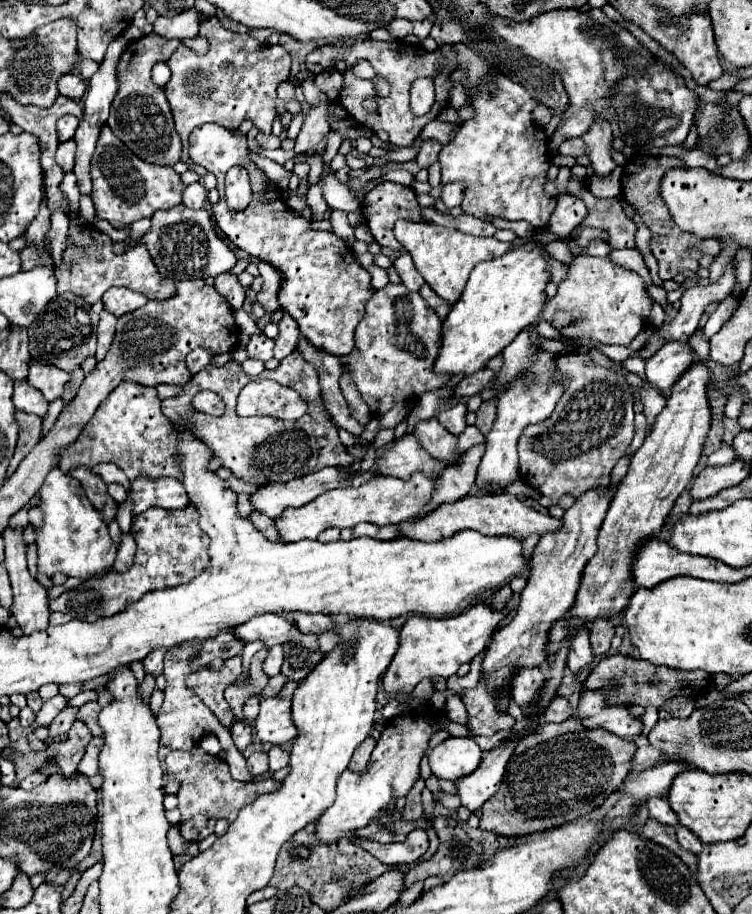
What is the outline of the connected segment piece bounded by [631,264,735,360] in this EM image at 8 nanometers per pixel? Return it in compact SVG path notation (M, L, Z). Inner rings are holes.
M729 264L719 282L715 282L711 286L707 284L707 286L687 288L683 298L681 298L681 302L683 302L681 310L671 320L669 328L667 330L663 330L663 328L655 330L653 336L649 338L649 342L641 350L633 352L631 356L639 356L639 358L647 360L647 358L651 358L651 354L655 354L667 342L685 342L685 340L689 340L689 336L699 326L699 318L701 318L705 306L711 304L711 302L717 302L717 300L725 300L731 294L733 284L735 284L733 264Z

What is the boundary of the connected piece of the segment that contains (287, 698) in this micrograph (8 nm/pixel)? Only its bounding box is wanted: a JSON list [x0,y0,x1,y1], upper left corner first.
[255,680,299,744]

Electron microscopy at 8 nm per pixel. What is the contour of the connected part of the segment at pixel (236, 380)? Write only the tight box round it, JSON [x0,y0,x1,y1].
[161,350,353,486]

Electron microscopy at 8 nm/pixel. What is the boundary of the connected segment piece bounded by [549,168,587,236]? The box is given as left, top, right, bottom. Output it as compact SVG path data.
M561 168L559 176L557 176L557 208L549 220L549 228L551 232L559 234L559 236L569 236L571 230L575 226L581 224L583 216L587 216L587 206L577 198L567 194L567 182L569 182L569 168Z

